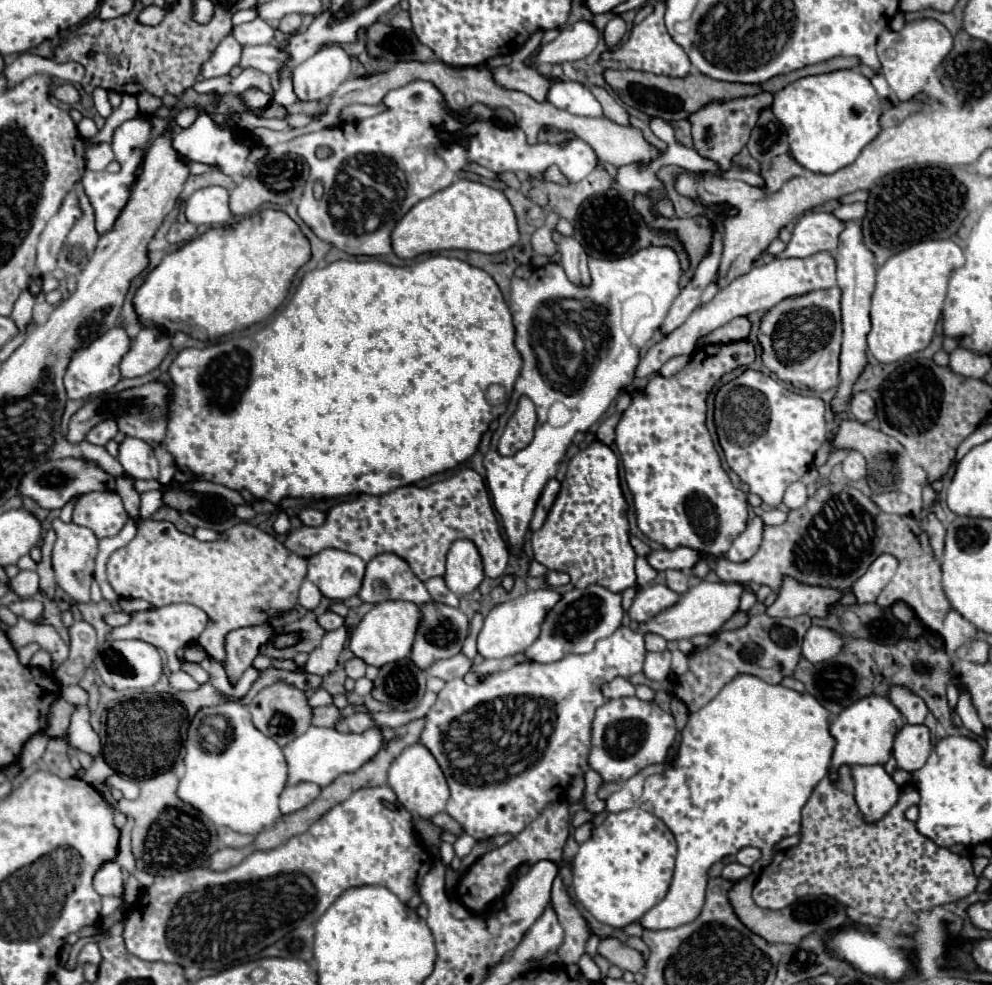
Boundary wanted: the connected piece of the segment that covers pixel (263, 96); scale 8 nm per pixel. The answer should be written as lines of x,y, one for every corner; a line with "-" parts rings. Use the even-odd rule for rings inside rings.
251,87
251,89
243,91
243,93
239,93
239,99
243,101
243,105
245,105
253,115
261,117
261,111
263,111
263,109
271,103
271,99
273,99
273,93
263,93
261,89

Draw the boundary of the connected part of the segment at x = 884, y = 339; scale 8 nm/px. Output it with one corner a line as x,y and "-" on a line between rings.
939,239
913,245
889,257
885,265
877,269
877,285
871,301
871,333
867,343
871,355
879,363
895,363
907,355
923,351
931,343
943,311
949,275
963,263
965,257
961,247
951,239

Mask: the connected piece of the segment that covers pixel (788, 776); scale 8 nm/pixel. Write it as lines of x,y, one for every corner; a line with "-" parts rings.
739,675
735,677
735,681
727,683
719,695
709,701
705,707
701,707
697,713
691,713
689,715
689,721
681,733
681,745
679,745
679,753
677,753
677,761
673,765
673,769
665,769
663,773
659,775
651,775
647,777
645,781
645,789
643,789
643,805
649,813
657,815
669,829
671,833
675,835
677,839
677,865
675,865
675,875
673,875
673,881
671,881
671,887
665,895
665,899
655,905
653,909
649,909
643,917
641,917
641,925
645,929
675,929
679,925
685,925
685,923
691,923
695,921
695,917
701,913
701,907
703,907
703,901
705,901
705,885
707,885
707,871
711,869
713,863
721,861
723,857
727,855
735,855
739,849
743,847
757,847
761,849
761,867
767,867
773,863
773,857
775,857
775,845
783,839
783,837
789,837
789,835
795,835
801,831
801,809
803,805
807,803
807,799
811,797
815,785
829,773
829,765
831,765
831,755
833,755
833,747
835,747
835,739
833,735
829,733
829,711
819,705
819,701
815,697
811,697
809,693
799,693
799,691
793,691
793,689
787,689
783,685
769,685
765,683
763,679
759,677
753,677
753,675

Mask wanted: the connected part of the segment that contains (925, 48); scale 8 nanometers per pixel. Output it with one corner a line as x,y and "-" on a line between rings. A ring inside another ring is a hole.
919,19
907,23
899,33
885,31
877,41
877,55
881,61
883,77
887,79
889,87
895,91
899,101
911,101
915,95
923,93
931,71
945,59
945,55
953,49
951,33
933,19

